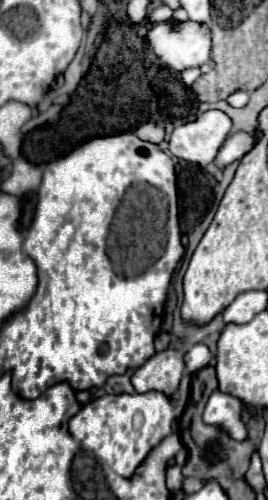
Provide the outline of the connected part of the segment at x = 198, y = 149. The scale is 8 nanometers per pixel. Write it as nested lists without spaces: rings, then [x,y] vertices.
[[[222,110],[200,112],[194,120],[174,128],[170,154],[206,166],[212,162],[232,130],[232,120]]]

